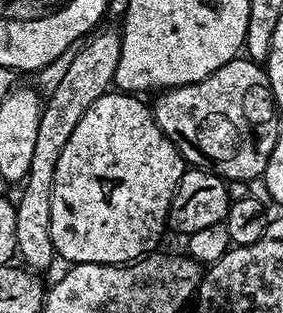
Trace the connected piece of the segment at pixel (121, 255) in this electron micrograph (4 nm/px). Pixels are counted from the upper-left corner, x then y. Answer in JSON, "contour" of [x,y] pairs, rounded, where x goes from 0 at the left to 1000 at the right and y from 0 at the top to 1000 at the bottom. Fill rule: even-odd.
{"contour":[[[378,294],[350,307],[339,332],[297,358],[283,396],[269,396],[269,422],[240,444],[240,460],[212,486],[212,524],[198,524],[198,575],[184,601],[184,780],[191,808],[208,827],[219,824],[233,843],[272,843],[307,837],[311,843],[382,843],[385,850],[424,850],[449,837],[484,837],[519,805],[562,796],[558,770],[572,760],[572,732],[583,738],[601,693],[601,642],[636,588],[650,553],[650,521],[640,486],[615,470],[608,447],[580,435],[580,422],[551,396],[544,355],[527,335],[498,326],[498,310],[459,294]]]}

